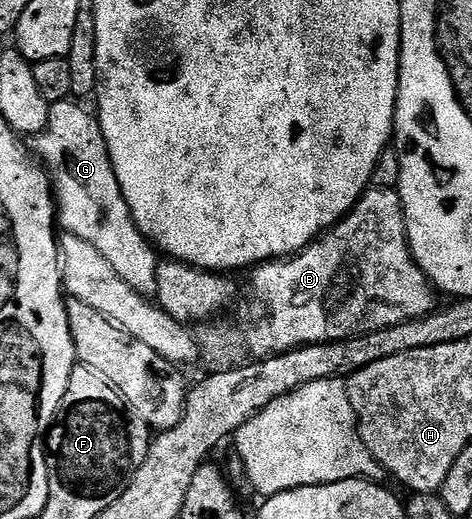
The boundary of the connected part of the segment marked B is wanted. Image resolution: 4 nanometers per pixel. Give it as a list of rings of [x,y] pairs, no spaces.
[[[396,189],[366,190],[356,206],[333,229],[326,230],[300,254],[284,260],[262,262],[252,271],[253,298],[261,309],[261,315],[254,322],[245,322],[234,330],[214,324],[202,326],[176,322],[160,306],[147,300],[146,295],[135,292],[131,284],[123,284],[115,268],[111,268],[111,264],[107,264],[101,253],[93,245],[87,244],[87,240],[79,240],[79,236],[67,233],[62,233],[59,238],[61,285],[69,298],[83,300],[83,304],[107,316],[111,324],[135,336],[135,340],[143,340],[147,348],[155,348],[155,352],[159,352],[159,356],[168,362],[182,367],[202,362],[206,366],[204,369],[209,372],[232,370],[234,366],[243,366],[250,360],[271,358],[274,354],[285,354],[301,346],[311,346],[314,342],[338,342],[344,338],[353,338],[356,334],[379,332],[379,328],[391,328],[400,322],[427,316],[438,309],[438,295],[433,283],[411,256],[404,221],[403,204]]]

